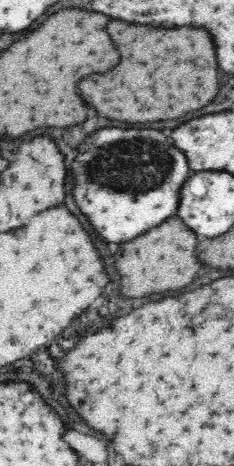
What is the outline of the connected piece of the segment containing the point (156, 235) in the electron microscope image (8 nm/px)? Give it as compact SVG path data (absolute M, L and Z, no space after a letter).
M176 216L168 218L162 226L148 230L148 234L120 244L120 250L116 252L116 268L122 276L122 294L128 298L142 298L190 284L202 266L196 258L196 244L196 234L192 234L192 230L188 230Z

